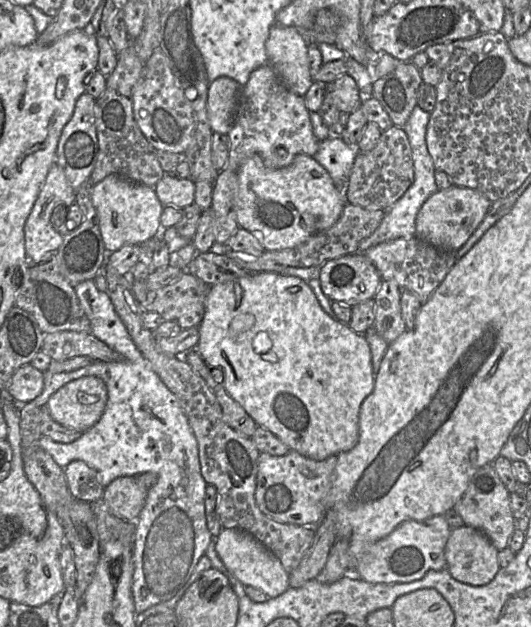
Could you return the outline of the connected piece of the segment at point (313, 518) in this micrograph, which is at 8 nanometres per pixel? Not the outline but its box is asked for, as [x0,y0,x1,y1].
[255,450,337,526]

